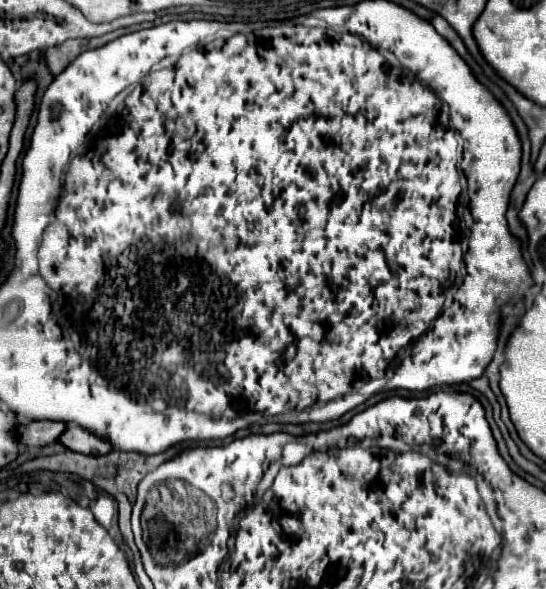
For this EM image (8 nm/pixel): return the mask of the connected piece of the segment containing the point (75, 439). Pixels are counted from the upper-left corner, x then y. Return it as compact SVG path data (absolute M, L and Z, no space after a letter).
M66 428L66 434L60 438L60 444L68 450L74 452L82 452L82 454L106 454L112 450L112 446L108 446L108 442L102 442L98 436L90 436L88 430L82 428Z

